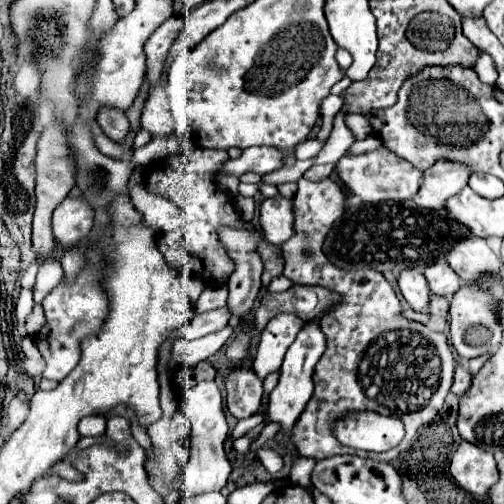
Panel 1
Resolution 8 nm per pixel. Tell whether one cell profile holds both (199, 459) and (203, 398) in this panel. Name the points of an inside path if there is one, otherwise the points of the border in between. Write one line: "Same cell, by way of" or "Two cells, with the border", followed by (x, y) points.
Same cell, by way of (200, 429)

